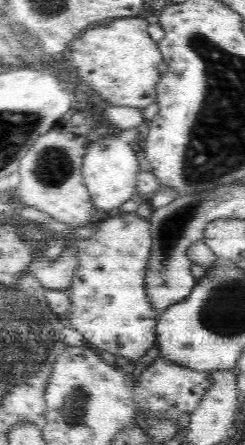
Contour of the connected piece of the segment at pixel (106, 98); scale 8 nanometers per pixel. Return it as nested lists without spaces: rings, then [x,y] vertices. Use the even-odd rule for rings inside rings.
[[[123,16],[87,28],[69,44],[66,54],[69,66],[76,71],[78,80],[81,80],[82,84],[90,89],[90,94],[92,94],[96,103],[105,107],[132,106],[133,108],[143,109],[149,104],[155,104],[156,86],[162,75],[157,66],[164,60],[157,43],[149,37],[147,28],[149,28],[149,23],[146,18]]]

